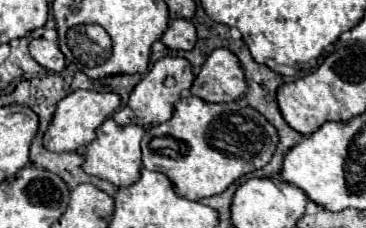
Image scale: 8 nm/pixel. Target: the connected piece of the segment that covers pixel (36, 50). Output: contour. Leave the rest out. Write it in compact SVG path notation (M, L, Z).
M46 38L32 40L32 42L30 42L30 54L34 56L34 60L36 60L40 66L44 66L44 68L48 68L48 70L52 70L52 72L60 72L60 70L64 70L64 66L66 66L64 54L60 52L58 44L56 44L56 42L50 42L50 40L46 40Z

